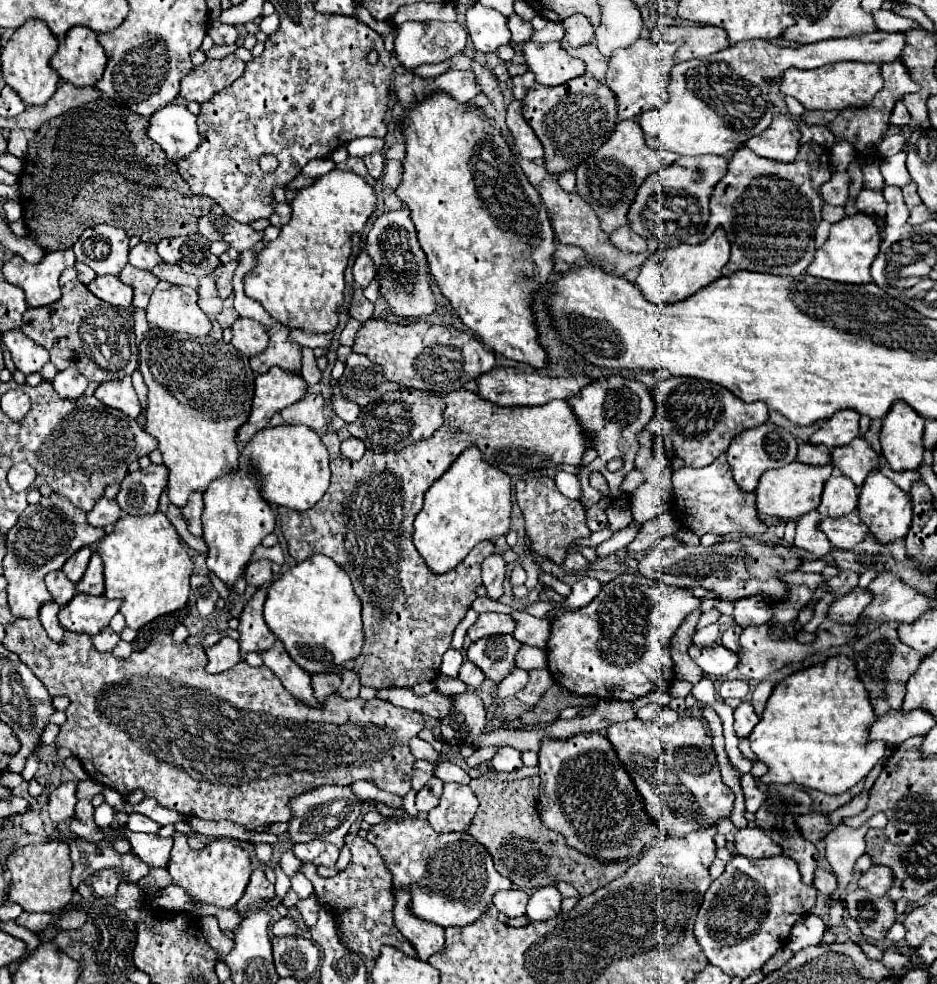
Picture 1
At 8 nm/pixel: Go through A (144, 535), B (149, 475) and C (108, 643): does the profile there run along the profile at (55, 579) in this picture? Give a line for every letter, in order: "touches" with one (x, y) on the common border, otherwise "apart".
A: apart
B: apart
C: apart

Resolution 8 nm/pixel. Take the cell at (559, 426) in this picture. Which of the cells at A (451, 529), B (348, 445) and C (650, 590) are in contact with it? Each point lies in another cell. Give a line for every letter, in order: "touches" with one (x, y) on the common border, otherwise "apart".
A: touches (423, 503)
B: touches (347, 457)
C: apart

